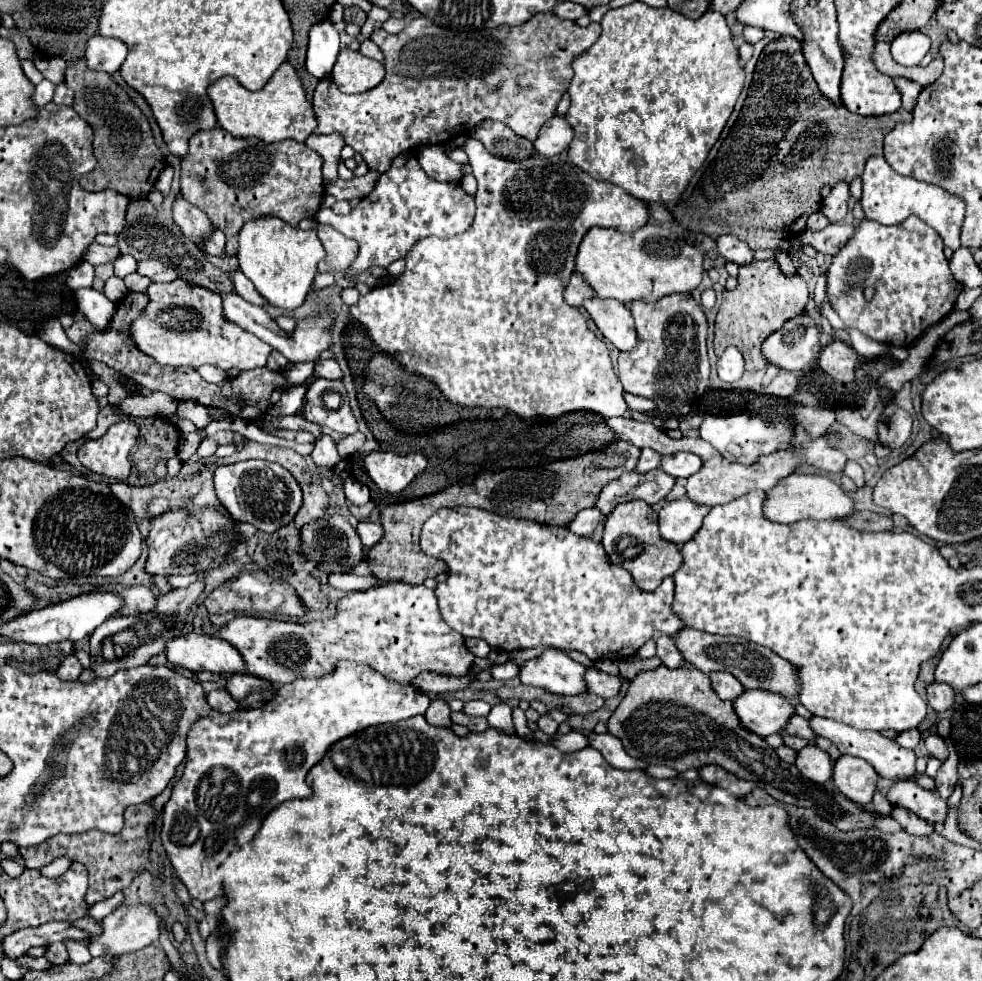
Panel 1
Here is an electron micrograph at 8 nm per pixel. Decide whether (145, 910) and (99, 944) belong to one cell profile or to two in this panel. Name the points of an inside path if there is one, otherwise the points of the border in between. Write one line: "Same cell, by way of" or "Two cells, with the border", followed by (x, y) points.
Same cell, by way of (123, 930)

